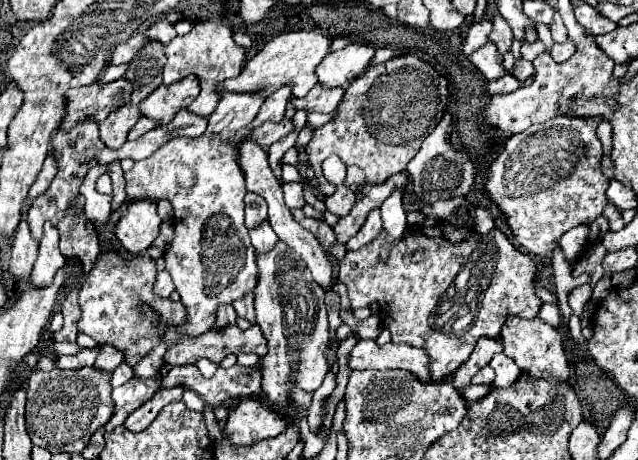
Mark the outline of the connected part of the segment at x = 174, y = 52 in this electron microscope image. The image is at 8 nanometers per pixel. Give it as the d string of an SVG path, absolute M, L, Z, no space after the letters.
M212 21L194 23L192 31L188 35L174 37L166 45L164 51L166 51L166 65L162 71L163 84L170 85L190 73L194 73L200 79L200 95L188 107L190 111L196 111L198 115L210 115L216 109L216 105L220 101L216 85L220 85L222 81L226 81L230 77L238 77L242 71L242 63L246 59L244 47L236 45L228 26L216 25L216 22Z

